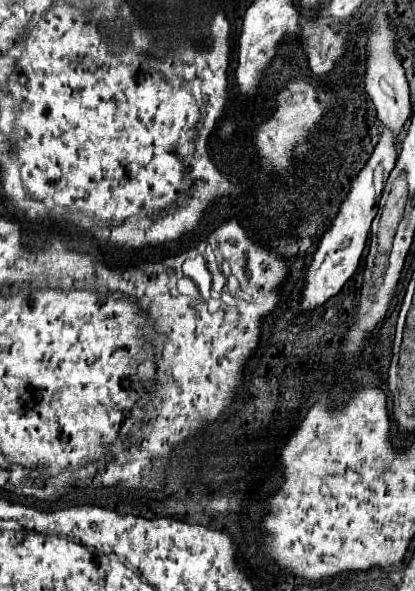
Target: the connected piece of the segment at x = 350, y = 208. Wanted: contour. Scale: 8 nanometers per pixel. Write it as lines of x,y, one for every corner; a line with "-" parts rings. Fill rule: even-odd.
384,130
372,158
362,168
358,178
352,182
352,188
350,188
348,196
344,198
340,212
332,220
328,232
322,236
320,246
312,258
312,264
306,270
306,284
304,284
302,302
300,302
302,310
312,310
312,308
324,304
328,298
336,296
340,292
340,288
356,272
356,268
360,264
362,250
366,246
366,238
370,234
370,224
378,212
378,208
376,208
378,200
384,192
386,180
388,180
394,164
396,164
396,146
394,144
396,144
396,138
390,134
390,130

